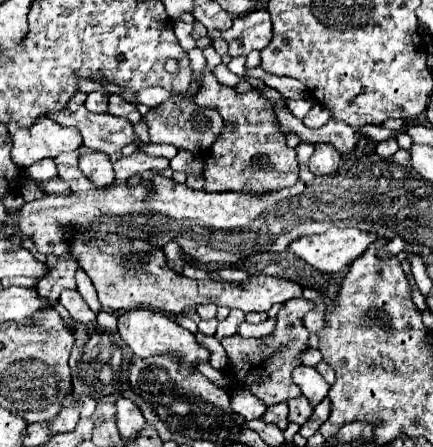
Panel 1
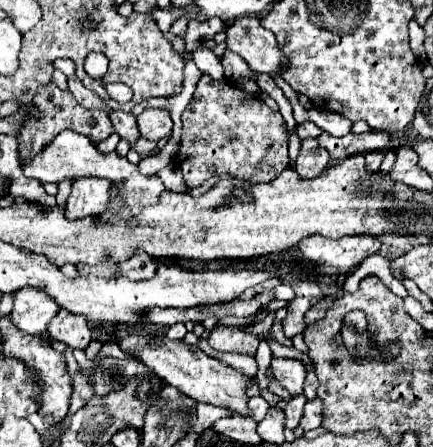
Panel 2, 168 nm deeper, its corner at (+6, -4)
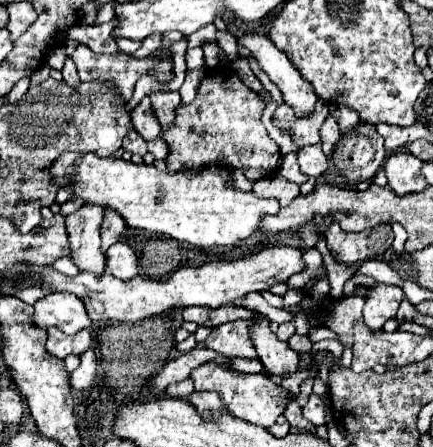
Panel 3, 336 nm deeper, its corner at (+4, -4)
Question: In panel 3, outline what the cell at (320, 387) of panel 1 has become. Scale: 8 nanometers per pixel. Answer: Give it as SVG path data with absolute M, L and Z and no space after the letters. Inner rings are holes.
M251 310L249 336L257 350L259 360L265 364L265 370L269 374L279 374L281 378L287 378L297 370L299 354L295 350L291 350L287 342L281 342L271 332L269 320L263 314L259 314L257 310Z

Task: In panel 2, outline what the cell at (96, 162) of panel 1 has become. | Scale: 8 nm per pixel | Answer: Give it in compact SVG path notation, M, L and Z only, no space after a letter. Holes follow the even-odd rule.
M81 176L73 182L73 192L67 200L65 216L69 218L85 218L85 216L99 216L107 210L107 192L111 182L105 178L95 176Z

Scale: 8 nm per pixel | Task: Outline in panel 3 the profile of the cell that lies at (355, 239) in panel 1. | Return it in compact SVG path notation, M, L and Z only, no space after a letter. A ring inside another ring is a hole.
M333 222L325 236L333 258L345 264L357 264L383 256L393 242L393 230L389 224L379 224L363 232L345 232Z

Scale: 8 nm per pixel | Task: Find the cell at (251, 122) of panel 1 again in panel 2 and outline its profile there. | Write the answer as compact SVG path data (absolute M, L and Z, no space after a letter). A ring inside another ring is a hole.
M203 74L181 120L183 136L177 166L189 188L201 186L205 180L221 174L249 182L269 182L289 168L287 128L281 114L261 102L259 96L245 94L227 80L217 82L209 74Z

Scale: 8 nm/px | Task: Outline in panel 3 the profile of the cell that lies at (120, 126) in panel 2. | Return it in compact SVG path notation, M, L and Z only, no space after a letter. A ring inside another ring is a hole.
M131 130L131 132L127 132L127 136L123 138L123 150L145 156L145 154L147 154L147 144L145 144L145 140L143 140L135 130Z

